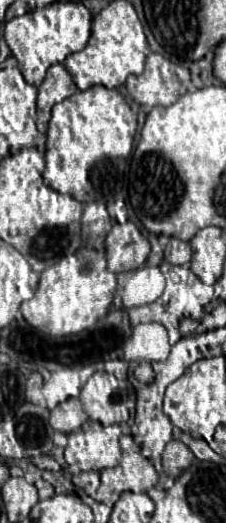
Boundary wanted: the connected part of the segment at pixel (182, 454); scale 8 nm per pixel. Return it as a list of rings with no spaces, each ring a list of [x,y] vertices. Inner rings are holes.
[[[171,441],[167,443],[165,451],[163,451],[163,471],[171,477],[179,477],[191,463],[193,463],[193,453],[187,445],[183,445],[181,441]]]

